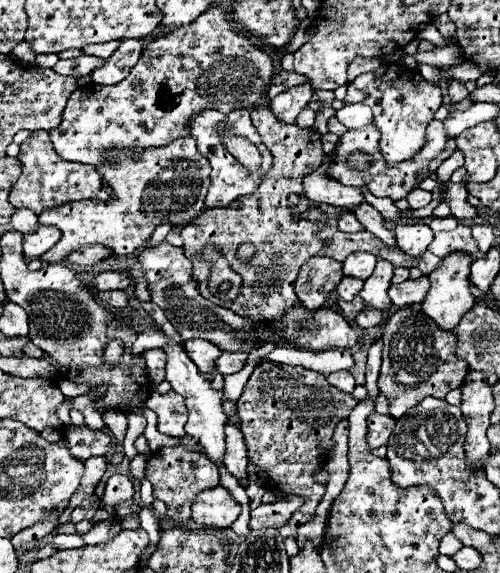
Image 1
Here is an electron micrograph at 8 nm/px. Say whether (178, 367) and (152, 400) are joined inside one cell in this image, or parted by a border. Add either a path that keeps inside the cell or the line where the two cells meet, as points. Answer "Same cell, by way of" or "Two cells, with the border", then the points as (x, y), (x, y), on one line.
Two cells, with the border (172, 390), (176, 391), (179, 395), (182, 395), (182, 398), (185, 398), (185, 403), (188, 409), (188, 421), (185, 425), (186, 434)

